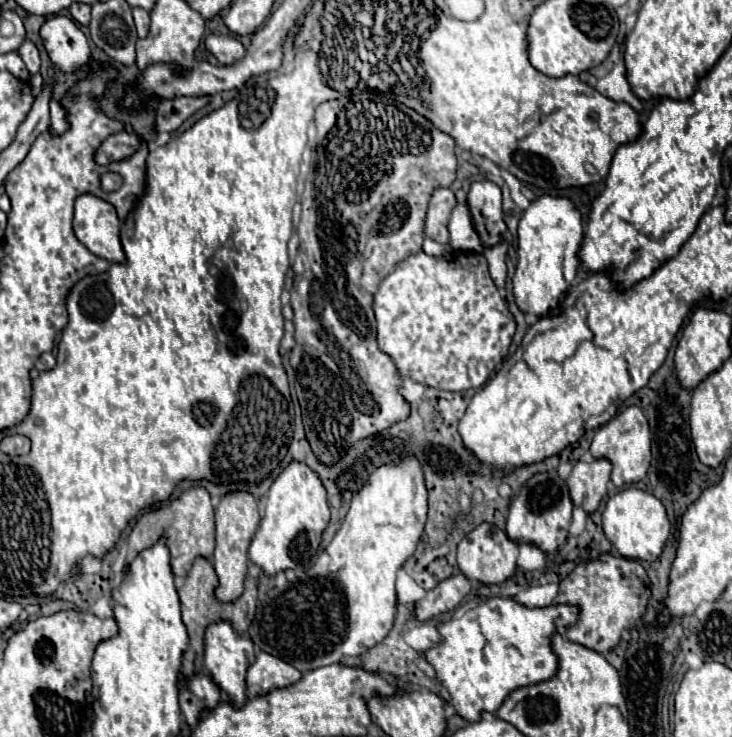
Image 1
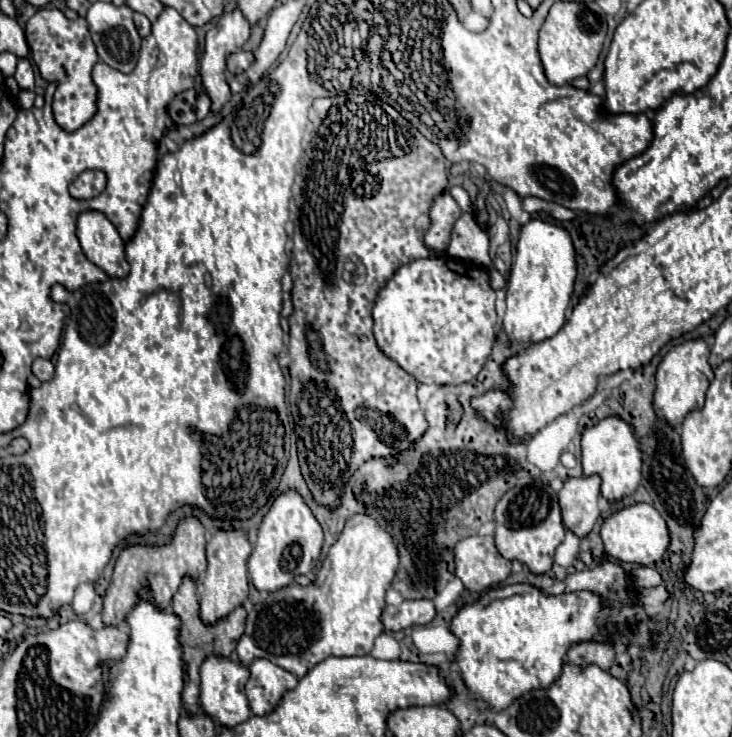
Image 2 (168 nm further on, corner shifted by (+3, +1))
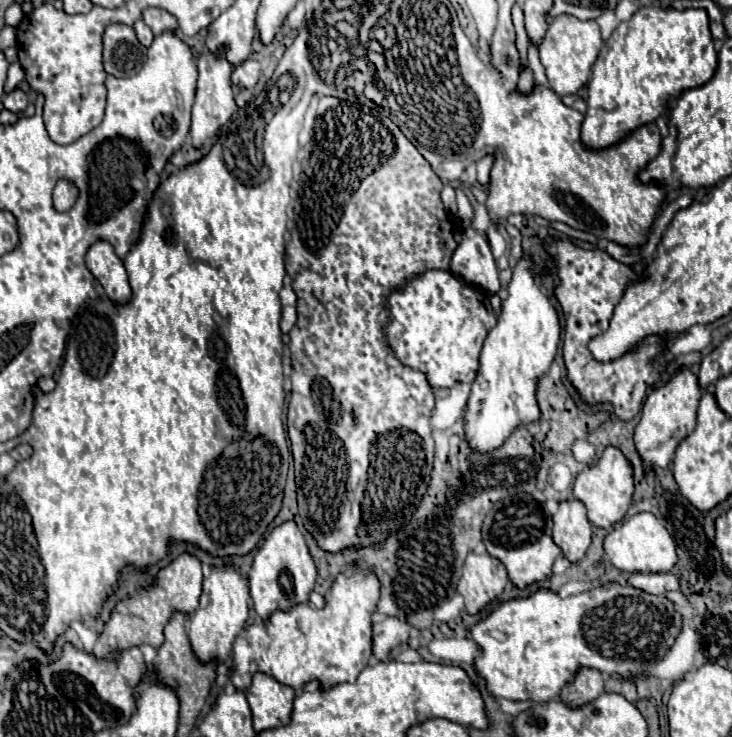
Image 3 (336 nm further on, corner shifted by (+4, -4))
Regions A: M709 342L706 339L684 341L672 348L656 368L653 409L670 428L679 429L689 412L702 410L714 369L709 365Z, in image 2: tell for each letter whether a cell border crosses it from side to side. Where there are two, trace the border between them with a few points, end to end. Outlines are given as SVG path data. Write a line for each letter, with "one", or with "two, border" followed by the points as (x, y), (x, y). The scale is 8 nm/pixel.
A: one

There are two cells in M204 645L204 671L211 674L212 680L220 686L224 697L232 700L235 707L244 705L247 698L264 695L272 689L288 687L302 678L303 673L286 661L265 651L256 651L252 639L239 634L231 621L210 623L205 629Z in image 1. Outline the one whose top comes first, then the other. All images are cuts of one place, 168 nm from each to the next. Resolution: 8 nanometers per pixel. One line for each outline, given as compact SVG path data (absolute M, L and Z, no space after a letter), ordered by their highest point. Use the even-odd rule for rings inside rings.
M231 621L212 622L205 629L204 635L204 671L211 674L212 680L220 686L226 699L232 700L235 707L244 705L247 701L246 674L247 669L255 661L256 648L249 636L239 634Z
M256 651L255 661L252 662L246 674L247 698L256 697L256 695L264 695L272 691L272 689L280 687L288 687L298 682L302 678L302 674L296 667L288 664L286 661L274 657L265 651Z

